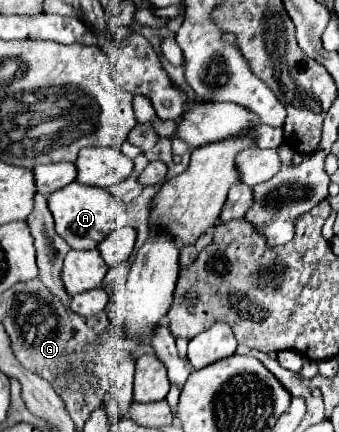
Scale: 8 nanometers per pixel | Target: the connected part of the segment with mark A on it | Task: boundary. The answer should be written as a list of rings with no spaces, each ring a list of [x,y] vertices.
[[[73,181],[71,185],[51,193],[47,203],[55,217],[55,231],[69,243],[71,249],[95,249],[117,227],[119,201],[107,189],[87,187]]]

